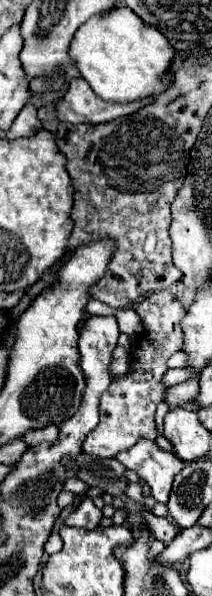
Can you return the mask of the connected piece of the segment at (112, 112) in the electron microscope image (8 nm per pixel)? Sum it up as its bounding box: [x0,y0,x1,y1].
[56,77,146,125]

